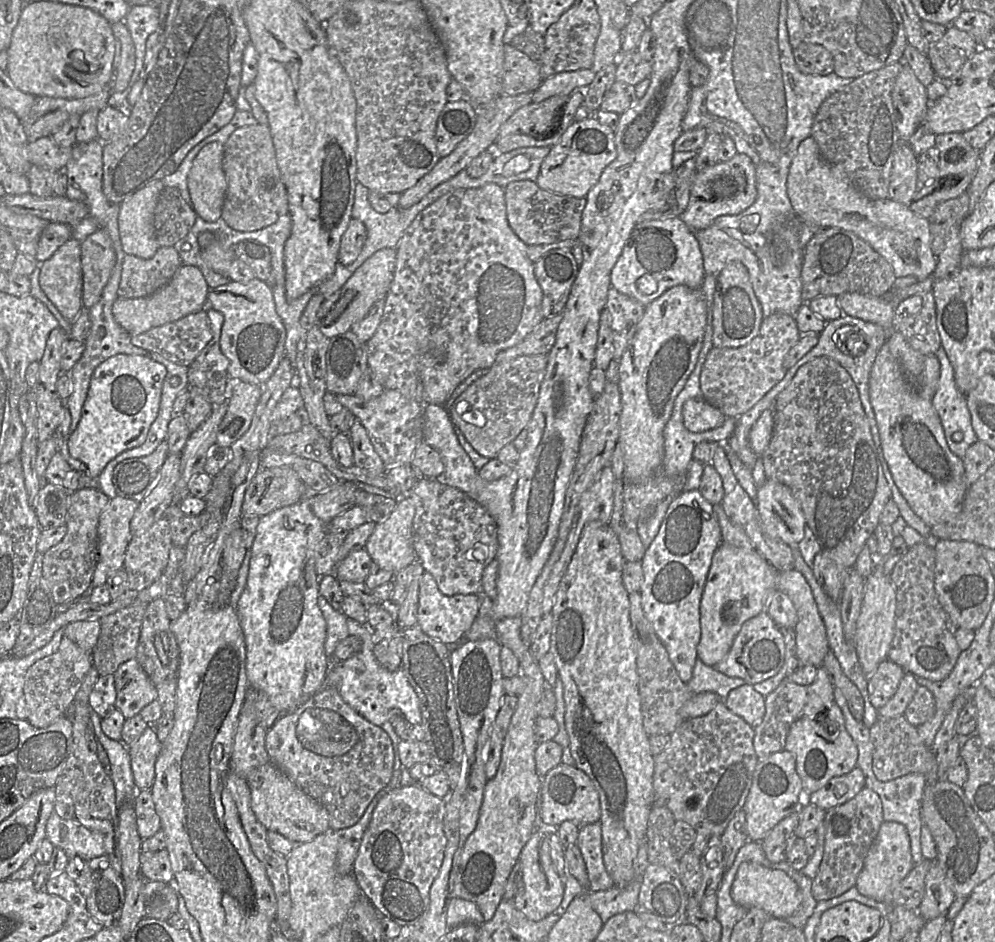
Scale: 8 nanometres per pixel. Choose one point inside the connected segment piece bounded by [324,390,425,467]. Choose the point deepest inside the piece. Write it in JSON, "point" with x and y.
{"point":[394,423]}

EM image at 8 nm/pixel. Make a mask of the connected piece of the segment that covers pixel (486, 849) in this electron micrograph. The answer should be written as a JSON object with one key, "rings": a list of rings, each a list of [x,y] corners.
{"rings":[[[509,617],[495,624],[495,639],[510,648],[521,661],[519,675],[526,687],[518,697],[504,740],[501,762],[494,778],[487,781],[475,830],[467,838],[457,861],[452,896],[473,902],[488,922],[499,906],[507,879],[519,855],[537,828],[542,777],[536,770],[534,726],[538,707],[547,688],[542,671],[520,636],[520,617]]]}

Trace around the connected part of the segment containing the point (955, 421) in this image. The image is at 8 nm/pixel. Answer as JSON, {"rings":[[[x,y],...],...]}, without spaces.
{"rings":[[[940,348],[935,355],[940,361],[940,377],[932,404],[939,415],[948,444],[962,440],[968,449],[978,438],[971,424],[967,402],[957,388],[954,369],[944,349]]]}

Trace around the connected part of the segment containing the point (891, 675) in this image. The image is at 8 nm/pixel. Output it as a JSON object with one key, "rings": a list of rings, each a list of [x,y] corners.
{"rings":[[[890,660],[881,662],[868,681],[868,696],[872,706],[879,710],[895,695],[906,671]]]}

